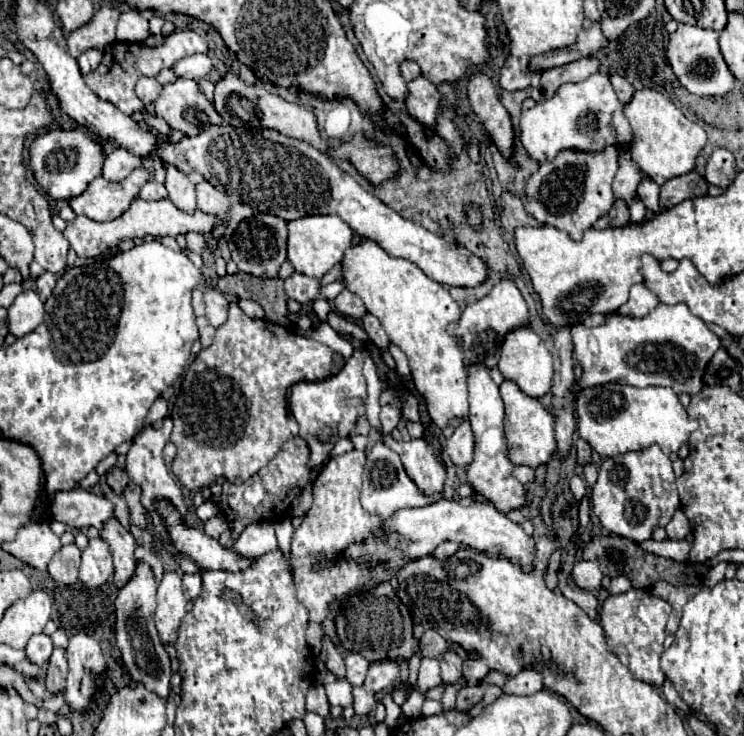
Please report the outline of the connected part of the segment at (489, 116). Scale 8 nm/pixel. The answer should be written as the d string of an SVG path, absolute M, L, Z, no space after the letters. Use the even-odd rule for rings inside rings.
M474 71L470 75L468 99L472 103L474 113L478 115L478 121L488 129L498 151L504 157L510 157L512 155L512 141L514 141L510 115L498 99L496 85L482 71Z

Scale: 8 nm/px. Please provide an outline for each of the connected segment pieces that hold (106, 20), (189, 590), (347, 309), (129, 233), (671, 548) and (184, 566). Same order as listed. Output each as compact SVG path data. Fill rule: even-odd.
M100 7L88 25L72 31L68 35L68 51L72 57L78 57L82 51L100 49L104 51L116 39L116 23L120 11L114 7Z
M184 575L184 595L188 597L188 601L196 601L196 597L200 597L202 593L202 579L200 575Z
M344 289L336 299L334 299L336 311L344 317L352 317L352 319L362 319L366 313L366 307L362 303L362 299L358 295L354 295L352 291Z
M134 199L128 211L124 211L118 219L112 221L92 221L84 215L78 215L72 223L68 223L64 237L68 239L70 247L80 255L80 257L96 257L102 251L116 247L122 239L142 239L144 235L160 235L160 237L176 237L176 235L186 235L190 231L196 231L200 235L210 233L216 227L216 217L212 213L204 213L196 209L194 213L184 213L172 205L170 199L160 199L160 201L144 201L144 199Z
M648 539L640 547L648 553L658 555L658 557L670 557L670 559L680 561L680 563L688 561L688 553L690 553L690 545L686 541L672 541L672 539L666 539L666 541Z
M177 555L173 557L176 564L180 567L180 569L186 574L194 574L200 573L202 574L204 570L196 565L191 559L188 557L184 557L183 555Z

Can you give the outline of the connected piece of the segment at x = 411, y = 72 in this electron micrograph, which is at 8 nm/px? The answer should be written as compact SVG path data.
M402 61L400 71L402 71L402 77L406 81L412 81L412 79L416 79L420 75L420 67L414 61Z

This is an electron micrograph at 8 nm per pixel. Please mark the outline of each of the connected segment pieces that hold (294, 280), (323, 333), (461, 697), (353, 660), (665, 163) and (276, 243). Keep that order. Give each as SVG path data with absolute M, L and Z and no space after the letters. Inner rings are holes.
M292 273L284 281L284 291L290 299L296 299L302 305L312 303L320 293L320 279L308 277L308 275L302 275L302 273Z
M322 323L318 329L312 329L312 331L308 331L306 333L308 337L314 337L316 341L322 341L322 343L326 343L332 351L336 351L336 353L340 353L340 355L344 355L346 359L356 351L352 345L350 345L350 341L346 341L346 339L342 339L328 323Z
M480 685L472 687L472 689L462 689L458 693L458 703L456 703L456 709L460 711L468 711L470 707L474 707L476 703L480 703L484 697L484 689Z
M348 653L346 655L346 679L350 685L362 685L368 673L370 661L362 653Z
M654 89L636 91L634 99L624 107L624 115L634 131L632 159L654 183L662 185L672 177L680 177L696 169L696 157L706 145L706 131L694 121L688 121L662 93Z
M258 213L244 219L236 227L232 237L228 239L228 247L240 271L258 277L278 277L280 265L286 261L286 239L288 239L288 227L284 219L270 213Z

